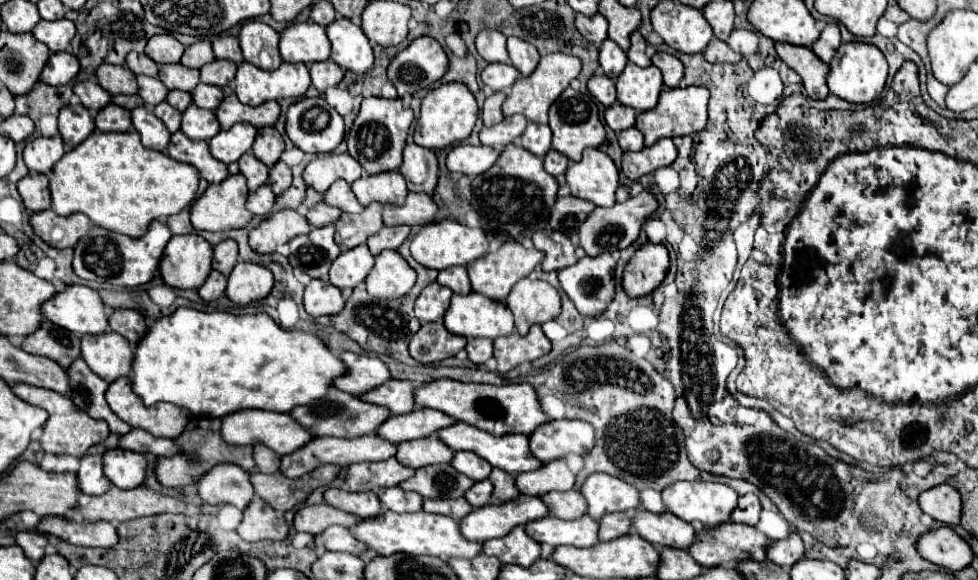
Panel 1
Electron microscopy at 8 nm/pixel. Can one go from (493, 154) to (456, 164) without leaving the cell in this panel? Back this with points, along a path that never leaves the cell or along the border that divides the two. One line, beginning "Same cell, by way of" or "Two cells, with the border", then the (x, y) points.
Same cell, by way of (463, 157)

